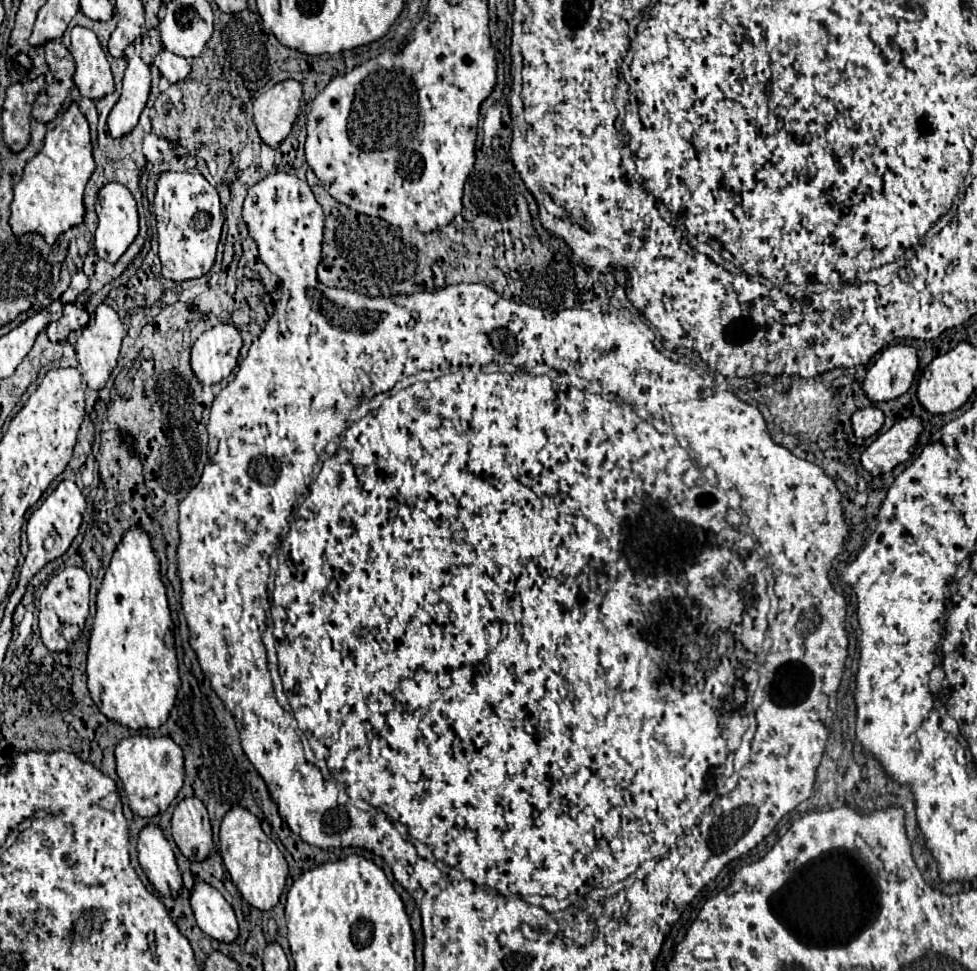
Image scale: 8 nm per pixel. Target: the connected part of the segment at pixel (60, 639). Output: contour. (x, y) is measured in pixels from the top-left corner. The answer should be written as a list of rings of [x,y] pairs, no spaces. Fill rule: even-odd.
[[[65,568],[55,574],[39,598],[39,632],[51,652],[65,652],[81,634],[89,616],[89,576],[83,568]]]

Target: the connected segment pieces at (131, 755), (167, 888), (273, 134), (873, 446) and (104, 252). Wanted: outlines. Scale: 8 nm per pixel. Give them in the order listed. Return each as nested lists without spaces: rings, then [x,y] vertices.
[[[129,736],[117,744],[115,760],[117,774],[129,798],[129,806],[139,816],[155,816],[165,812],[183,786],[183,750],[167,736]]]
[[[147,824],[139,832],[139,864],[149,882],[167,896],[177,896],[183,882],[175,862],[173,848],[165,838],[163,830],[155,824]]]
[[[283,80],[261,94],[253,104],[253,120],[263,142],[271,148],[283,142],[299,114],[303,86],[297,80]]]
[[[907,418],[895,422],[887,432],[879,434],[867,446],[867,450],[859,458],[861,466],[873,476],[891,472],[895,466],[911,458],[921,432],[923,424],[919,418]]]
[[[105,184],[99,190],[97,202],[95,202],[95,210],[97,210],[97,218],[99,218],[99,226],[95,232],[95,254],[105,260],[105,262],[117,262],[123,252],[131,246],[131,242],[135,240],[137,232],[139,232],[139,218],[137,218],[137,204],[133,194],[123,186],[123,184]]]

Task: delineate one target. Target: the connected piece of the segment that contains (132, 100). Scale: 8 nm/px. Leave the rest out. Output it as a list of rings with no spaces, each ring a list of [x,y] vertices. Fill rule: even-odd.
[[[129,46],[125,54],[127,70],[123,76],[123,92],[107,118],[109,132],[113,138],[121,138],[137,126],[137,120],[147,104],[151,86],[151,72],[147,64],[135,54],[133,46]]]

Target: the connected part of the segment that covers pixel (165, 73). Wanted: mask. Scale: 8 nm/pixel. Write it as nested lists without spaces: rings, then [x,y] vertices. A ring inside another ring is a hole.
[[[161,50],[161,52],[155,56],[153,64],[159,68],[161,76],[167,78],[171,84],[185,80],[185,78],[189,76],[189,72],[191,72],[189,62],[187,62],[185,58],[181,58],[181,56],[175,56],[175,54],[169,52],[169,50]]]

